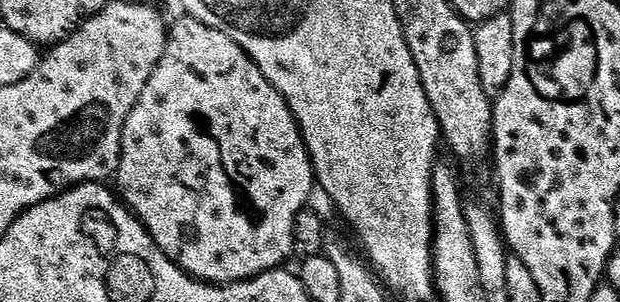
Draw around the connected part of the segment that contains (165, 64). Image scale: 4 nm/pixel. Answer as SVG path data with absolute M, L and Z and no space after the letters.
M184 17L167 31L167 42L163 57L158 61L156 69L151 73L139 101L131 109L121 134L121 160L117 166L115 182L121 186L120 198L126 207L145 224L150 237L163 249L163 253L186 275L200 279L203 283L224 285L238 283L241 279L249 279L252 275L261 275L282 266L281 263L293 251L293 226L299 212L306 210L309 194L315 191L315 176L313 161L309 148L305 146L305 136L302 135L293 110L287 101L263 77L259 65L255 65L252 57L245 52L227 33L219 29L211 29L198 19Z

